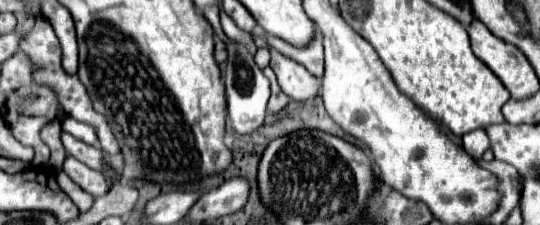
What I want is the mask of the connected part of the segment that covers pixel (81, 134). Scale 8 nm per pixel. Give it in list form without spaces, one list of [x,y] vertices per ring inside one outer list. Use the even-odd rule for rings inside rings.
[[[65,116],[61,124],[63,124],[63,130],[69,132],[69,134],[73,134],[77,140],[83,140],[87,144],[97,144],[97,132],[95,132],[95,128],[91,124],[77,122],[71,116]]]

